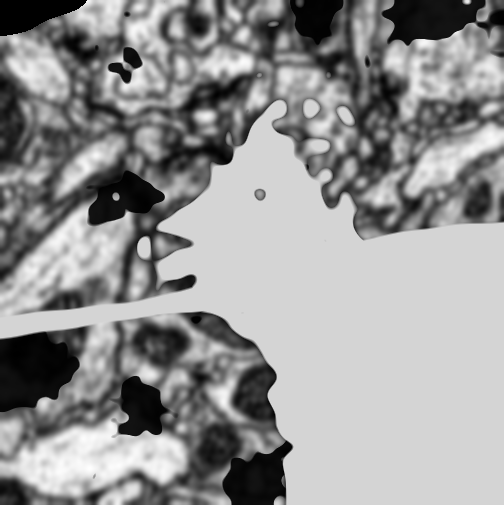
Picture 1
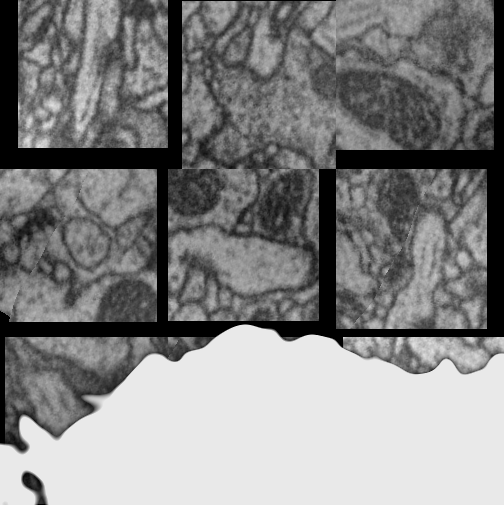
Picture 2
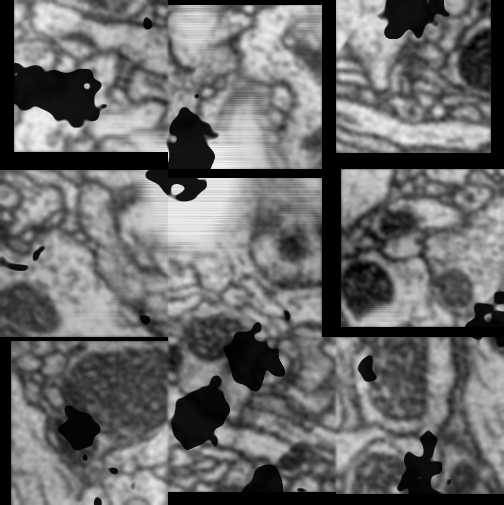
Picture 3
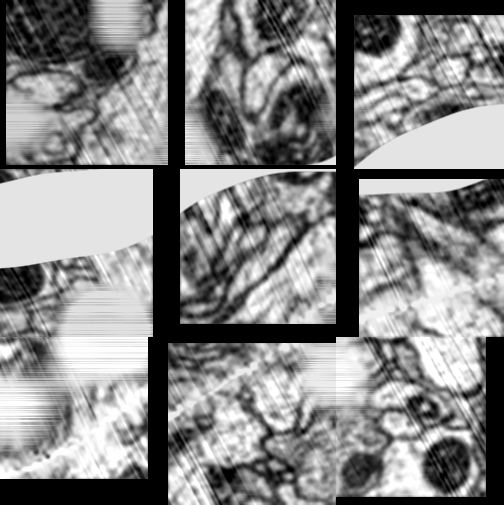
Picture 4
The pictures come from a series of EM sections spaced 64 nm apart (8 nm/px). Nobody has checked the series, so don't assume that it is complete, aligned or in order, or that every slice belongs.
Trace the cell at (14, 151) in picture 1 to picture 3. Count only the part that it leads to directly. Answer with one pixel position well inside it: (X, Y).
(118, 383)

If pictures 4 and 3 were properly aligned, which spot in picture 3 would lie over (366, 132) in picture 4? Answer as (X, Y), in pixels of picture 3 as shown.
(302, 334)

